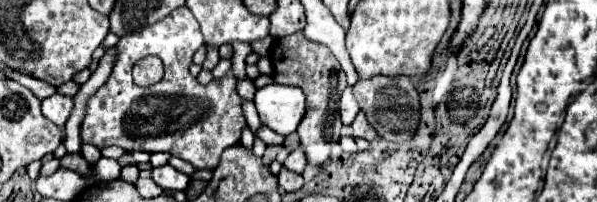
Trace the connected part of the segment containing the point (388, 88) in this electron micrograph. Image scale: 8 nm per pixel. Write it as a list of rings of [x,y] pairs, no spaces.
[[[379,75],[373,79],[359,79],[353,87],[353,95],[379,137],[395,143],[409,143],[413,139],[419,127],[419,93],[409,77]]]

